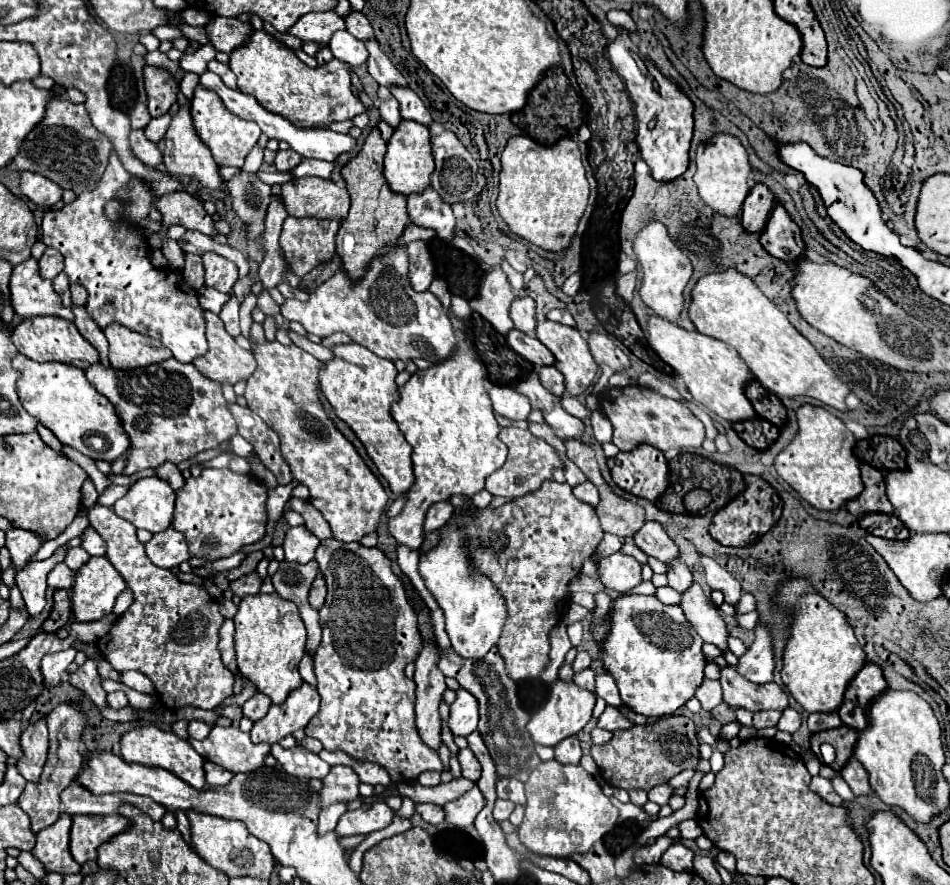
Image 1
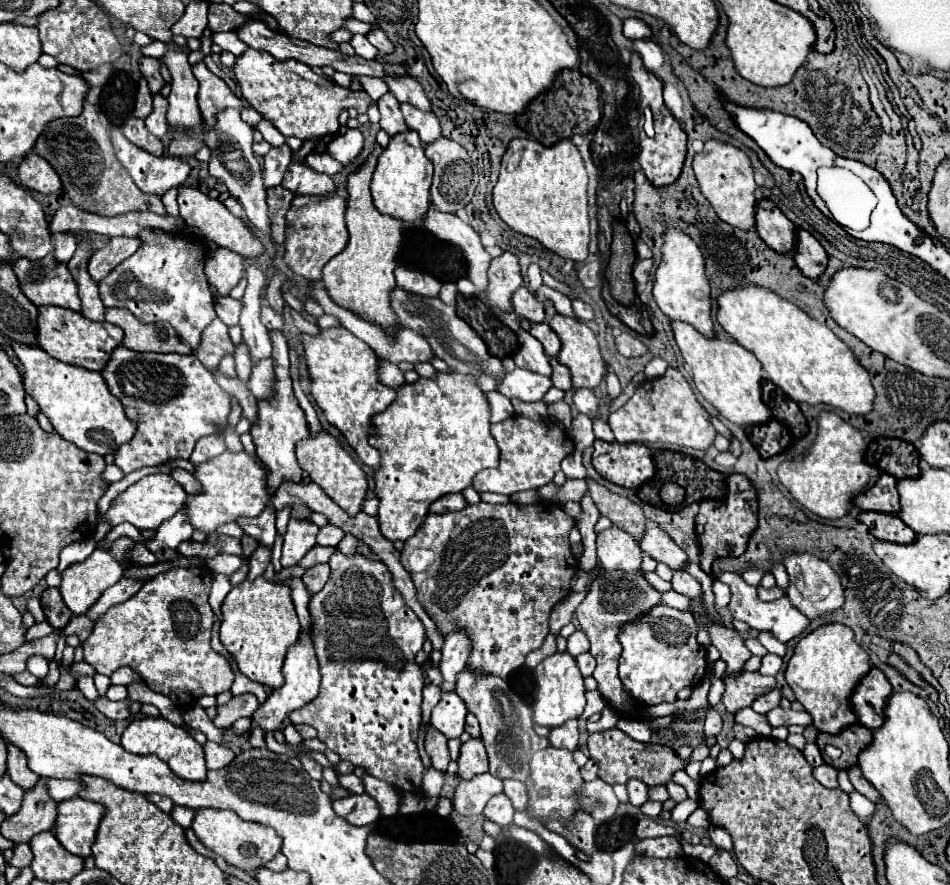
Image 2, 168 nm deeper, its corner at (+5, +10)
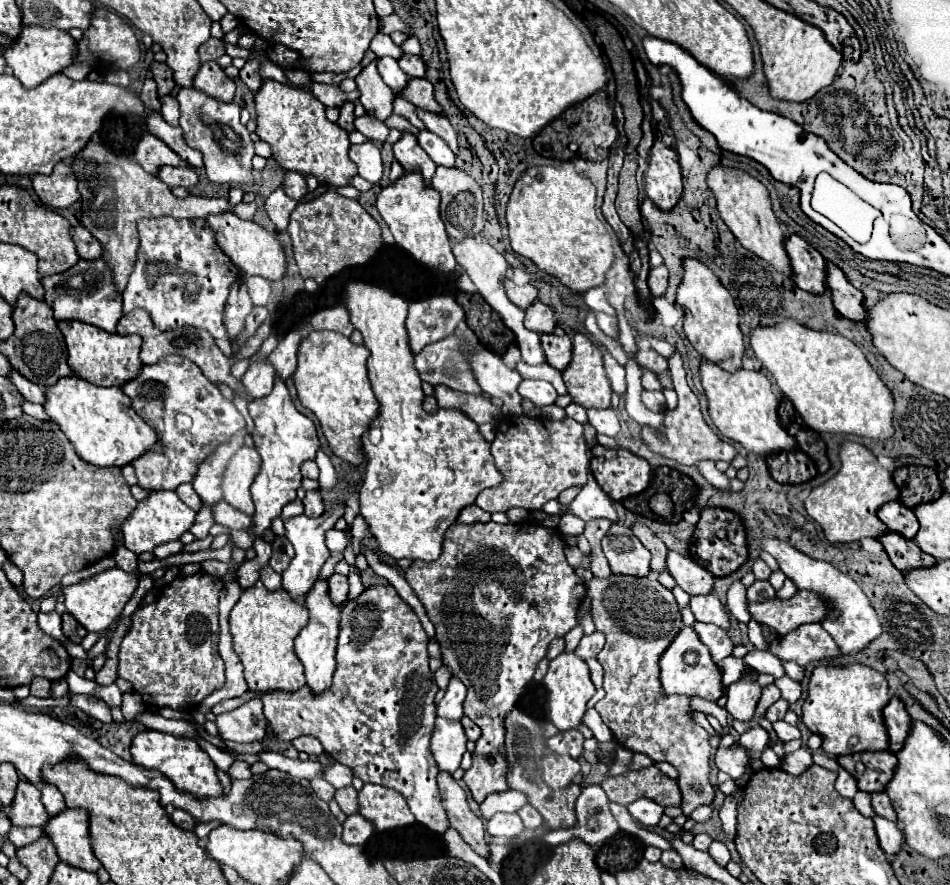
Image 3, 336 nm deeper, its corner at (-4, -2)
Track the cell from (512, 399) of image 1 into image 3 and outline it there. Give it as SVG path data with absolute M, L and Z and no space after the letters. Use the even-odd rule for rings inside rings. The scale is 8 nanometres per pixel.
M522 380L518 386L518 392L522 398L532 400L536 408L550 406L558 398L558 392L554 390L554 386L544 380Z

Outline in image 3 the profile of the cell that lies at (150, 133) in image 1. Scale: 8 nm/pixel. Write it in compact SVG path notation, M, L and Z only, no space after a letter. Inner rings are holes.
M164 96L162 98L162 118L172 124L172 126L178 126L178 118L180 118L180 110L178 110L178 102L174 96Z

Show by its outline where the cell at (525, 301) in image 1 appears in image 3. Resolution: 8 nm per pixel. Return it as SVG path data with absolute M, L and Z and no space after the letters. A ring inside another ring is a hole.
M536 300L526 308L526 320L524 324L538 332L538 334L552 334L556 328L556 318L554 318L554 310L550 306L546 306L544 302Z

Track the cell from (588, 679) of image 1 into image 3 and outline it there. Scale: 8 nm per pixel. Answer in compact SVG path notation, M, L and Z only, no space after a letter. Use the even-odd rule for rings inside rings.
M590 658L590 660L586 660L586 664L588 664L594 686L596 688L602 688L602 666L600 666L600 662L596 658Z

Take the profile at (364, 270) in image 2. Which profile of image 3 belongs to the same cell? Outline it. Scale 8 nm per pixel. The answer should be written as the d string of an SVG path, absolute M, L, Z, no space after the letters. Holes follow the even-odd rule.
M350 280L344 288L342 302L350 312L354 328L362 332L364 346L370 350L368 378L382 406L378 418L372 420L370 428L362 436L368 464L360 490L360 514L368 522L370 534L378 540L378 546L384 554L396 560L408 558L432 562L440 556L444 532L450 528L452 522L456 522L458 512L464 506L474 504L480 490L502 484L504 474L498 472L492 460L490 442L486 442L486 438L480 434L478 424L472 422L472 418L468 418L458 408L438 408L432 414L422 408L422 380L414 368L414 354L410 352L408 332L404 328L408 300L400 294L394 294L388 286Z

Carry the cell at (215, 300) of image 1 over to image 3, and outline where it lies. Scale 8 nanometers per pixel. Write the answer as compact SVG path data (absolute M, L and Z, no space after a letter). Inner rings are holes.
M252 276L252 278L246 278L248 280L248 292L250 292L250 298L256 306L266 306L268 302L268 296L270 296L270 282L260 278L260 276Z

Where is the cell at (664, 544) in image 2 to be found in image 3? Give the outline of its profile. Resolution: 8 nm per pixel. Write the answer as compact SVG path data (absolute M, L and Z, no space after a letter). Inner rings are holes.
M670 550L666 560L666 570L676 580L676 584L688 594L708 594L712 590L714 576L688 556Z

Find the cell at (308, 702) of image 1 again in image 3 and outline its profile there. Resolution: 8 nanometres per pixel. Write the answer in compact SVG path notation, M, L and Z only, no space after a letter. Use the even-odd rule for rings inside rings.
M318 580L306 598L306 608L310 612L308 624L302 628L302 632L294 640L294 650L298 660L304 666L306 684L312 690L312 694L320 694L330 688L332 674L334 674L334 654L336 654L336 638L338 638L338 608L328 598L328 586L326 580Z

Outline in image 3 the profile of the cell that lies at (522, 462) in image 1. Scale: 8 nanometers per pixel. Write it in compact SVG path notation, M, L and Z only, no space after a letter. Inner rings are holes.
M504 416L498 420L492 456L496 468L504 474L504 482L500 486L482 490L476 500L476 504L490 514L506 512L514 506L540 510L562 490L570 486L584 486L590 466L590 456L584 444L584 428L572 418L556 422L528 416Z

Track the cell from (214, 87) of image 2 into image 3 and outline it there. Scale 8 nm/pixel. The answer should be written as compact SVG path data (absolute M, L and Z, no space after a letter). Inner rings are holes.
M204 62L194 78L194 88L224 102L232 102L236 84L224 74L216 62Z

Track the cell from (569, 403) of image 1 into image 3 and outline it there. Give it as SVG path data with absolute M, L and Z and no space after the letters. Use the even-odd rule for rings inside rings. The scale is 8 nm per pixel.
M590 408L588 410L588 422L596 428L598 434L616 436L616 428L620 428L620 420L614 408Z

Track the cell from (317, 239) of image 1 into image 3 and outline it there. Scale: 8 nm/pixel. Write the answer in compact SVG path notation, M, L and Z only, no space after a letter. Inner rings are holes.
M326 190L318 198L298 204L290 216L288 234L294 246L294 260L302 278L312 278L320 286L338 272L368 262L382 246L378 222L356 202Z

